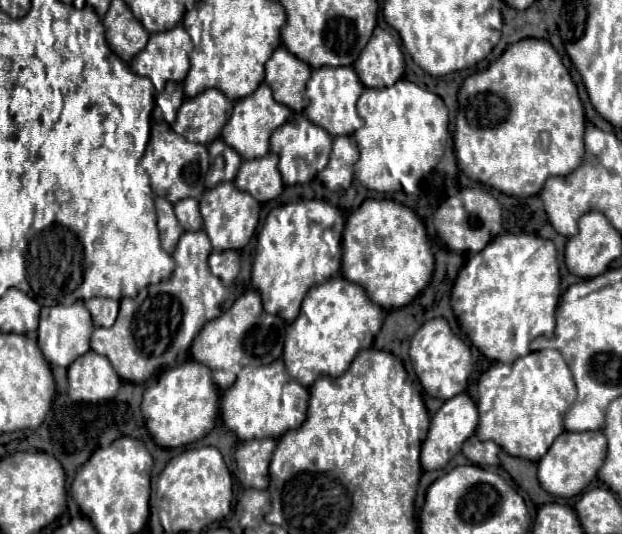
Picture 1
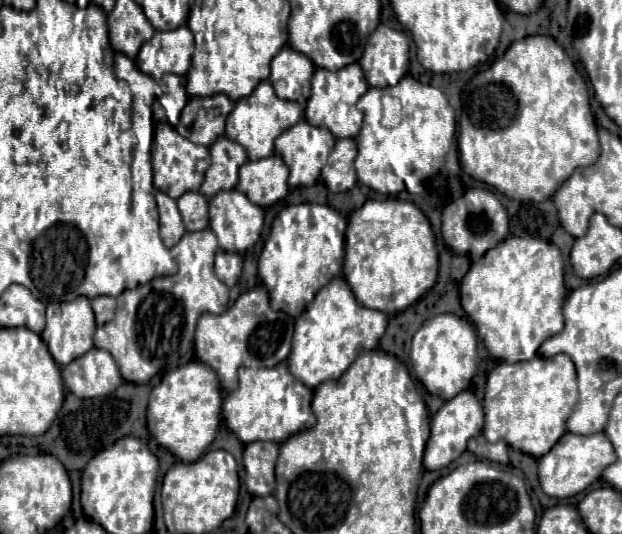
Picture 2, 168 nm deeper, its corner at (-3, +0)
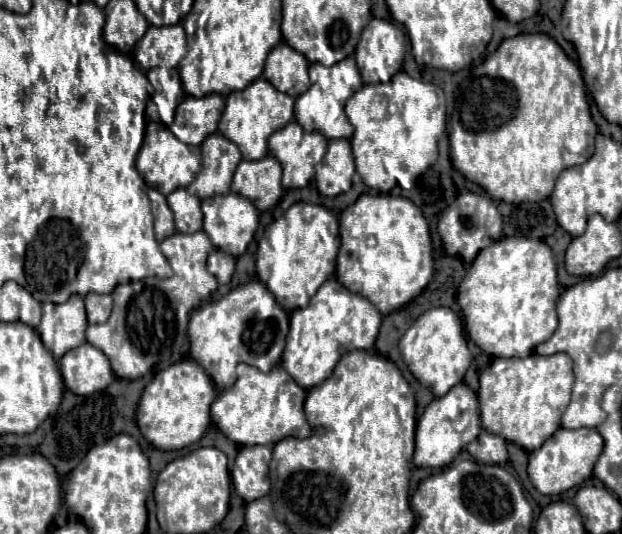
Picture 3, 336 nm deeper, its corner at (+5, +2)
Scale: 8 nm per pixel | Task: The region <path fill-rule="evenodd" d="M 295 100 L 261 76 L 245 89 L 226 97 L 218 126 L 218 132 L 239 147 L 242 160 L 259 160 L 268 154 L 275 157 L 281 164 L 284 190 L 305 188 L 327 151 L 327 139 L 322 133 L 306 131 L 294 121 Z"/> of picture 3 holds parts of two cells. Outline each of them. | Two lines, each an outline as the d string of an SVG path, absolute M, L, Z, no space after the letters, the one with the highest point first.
M261 76L245 89L235 91L226 97L226 106L219 120L218 132L229 141L235 142L242 160L259 160L268 155L270 135L294 120L295 100L296 98L291 95L275 89L270 81Z
M294 120L281 129L275 130L275 133L268 139L268 154L275 157L276 161L281 164L284 190L305 188L315 173L315 166L323 159L325 151L327 151L327 139L323 134L306 131Z

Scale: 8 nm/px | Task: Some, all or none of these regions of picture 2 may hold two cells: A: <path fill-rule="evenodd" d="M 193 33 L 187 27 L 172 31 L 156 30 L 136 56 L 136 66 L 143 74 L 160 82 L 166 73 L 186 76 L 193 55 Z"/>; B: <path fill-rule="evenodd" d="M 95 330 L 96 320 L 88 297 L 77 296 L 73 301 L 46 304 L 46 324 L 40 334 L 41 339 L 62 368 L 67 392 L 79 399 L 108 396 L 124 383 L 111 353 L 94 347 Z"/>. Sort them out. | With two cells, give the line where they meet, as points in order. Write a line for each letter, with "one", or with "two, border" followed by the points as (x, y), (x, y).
A: one
B: two, border (93, 346), (77, 356), (61, 367)

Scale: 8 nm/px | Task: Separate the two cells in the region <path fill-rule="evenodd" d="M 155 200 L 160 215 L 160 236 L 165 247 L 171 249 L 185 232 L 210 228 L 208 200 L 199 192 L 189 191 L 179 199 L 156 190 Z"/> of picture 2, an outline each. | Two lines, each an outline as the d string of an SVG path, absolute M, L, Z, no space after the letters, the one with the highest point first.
M156 190L155 200L160 215L160 236L165 247L171 249L183 238L186 229L176 199Z
M189 191L176 199L186 232L210 228L208 200L199 192Z

